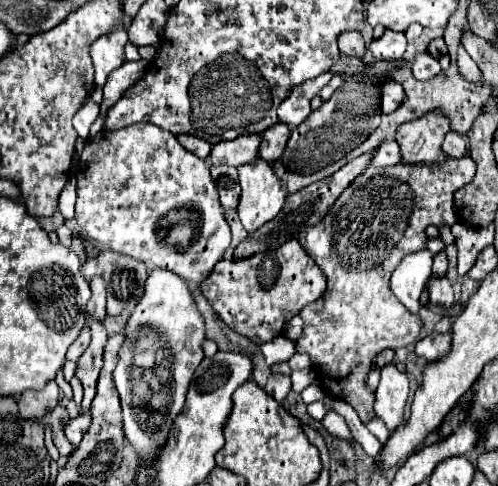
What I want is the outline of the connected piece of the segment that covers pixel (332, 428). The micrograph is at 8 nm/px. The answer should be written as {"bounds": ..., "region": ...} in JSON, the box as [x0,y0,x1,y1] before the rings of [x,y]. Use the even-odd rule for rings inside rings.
{"bounds":[321,411,353,441],"region":[[[327,411],[327,415],[323,417],[321,423],[323,423],[323,427],[325,427],[331,435],[341,437],[341,439],[345,439],[345,441],[351,441],[351,439],[353,439],[353,435],[349,433],[349,427],[347,427],[345,419],[343,419],[339,413],[335,413],[335,411]]]}

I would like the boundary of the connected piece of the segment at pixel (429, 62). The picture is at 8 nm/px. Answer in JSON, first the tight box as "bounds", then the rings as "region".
{"bounds":[411,51,441,81],"region":[[[423,51],[423,53],[417,53],[417,55],[415,55],[411,69],[413,69],[413,77],[415,77],[415,79],[425,81],[425,79],[435,77],[435,75],[441,71],[441,65],[439,65],[439,61],[437,61],[431,53]]]}

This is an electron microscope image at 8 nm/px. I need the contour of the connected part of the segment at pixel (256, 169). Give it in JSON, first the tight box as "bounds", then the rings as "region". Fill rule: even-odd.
{"bounds":[237,157,287,233],"region":[[[261,157],[239,167],[239,183],[243,193],[237,213],[243,227],[251,233],[277,217],[287,199],[287,189],[277,179],[273,165]]]}

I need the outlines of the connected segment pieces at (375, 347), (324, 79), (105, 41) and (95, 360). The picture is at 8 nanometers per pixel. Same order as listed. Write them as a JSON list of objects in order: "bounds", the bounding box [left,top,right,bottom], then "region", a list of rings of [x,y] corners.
[{"bounds":[297,157,475,423],"region":[[[471,157],[449,159],[445,165],[393,165],[393,167],[367,167],[351,185],[339,195],[329,213],[321,223],[309,227],[299,235],[301,245],[317,261],[317,265],[327,275],[327,291],[313,303],[301,309],[305,321],[303,335],[297,339],[297,351],[309,353],[311,363],[319,369],[319,381],[325,391],[333,397],[343,397],[353,409],[357,409],[363,423],[375,417],[373,413],[373,391],[365,385],[365,377],[373,365],[373,357],[383,349],[399,349],[419,339],[421,319],[407,311],[389,289],[389,277],[399,261],[411,253],[425,247],[425,229],[429,225],[439,225],[441,221],[453,225],[457,221],[457,211],[453,195],[457,189],[465,187],[475,177],[475,161]]]},{"bounds":[277,71,333,129],"region":[[[327,71],[315,79],[307,79],[305,83],[297,85],[277,109],[279,121],[287,123],[291,129],[301,125],[311,113],[311,99],[329,83],[331,77],[333,77],[333,71]]]},{"bounds":[89,29,127,87],"region":[[[117,29],[105,37],[99,37],[95,43],[91,43],[89,53],[93,59],[93,67],[95,67],[95,85],[103,87],[107,81],[107,75],[119,65],[123,65],[125,43],[127,43],[125,29]]]},{"bounds":[75,321,107,411],"region":[[[93,321],[89,329],[91,329],[93,339],[91,339],[91,345],[87,347],[87,351],[81,355],[79,367],[77,367],[77,373],[75,373],[81,379],[83,389],[85,389],[85,395],[83,395],[83,401],[81,401],[83,411],[89,411],[91,401],[97,393],[97,377],[99,377],[99,371],[103,367],[103,347],[107,343],[107,331],[105,331],[103,323]]]}]

